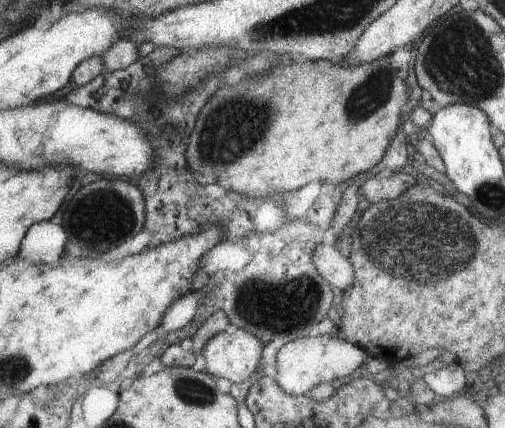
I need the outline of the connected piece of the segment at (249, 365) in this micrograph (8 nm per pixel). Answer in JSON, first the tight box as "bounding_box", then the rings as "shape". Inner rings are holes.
{"bounding_box":[200,329,262,383],"shape":[[[237,329],[233,334],[218,332],[200,352],[205,359],[204,371],[213,377],[227,378],[231,383],[240,383],[257,368],[262,348],[246,330]]]}

